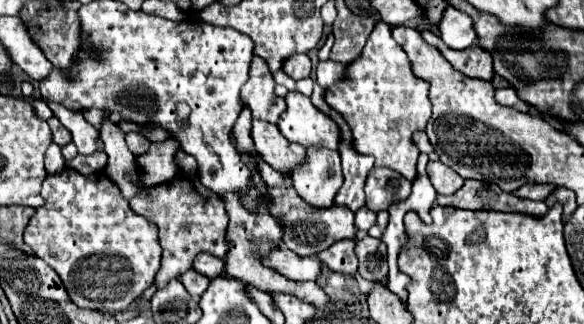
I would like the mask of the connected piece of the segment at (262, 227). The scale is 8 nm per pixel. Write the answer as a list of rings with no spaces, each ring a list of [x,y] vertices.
[[[224,194],[222,196],[226,202],[226,210],[230,214],[230,226],[228,226],[228,240],[230,240],[230,252],[226,256],[226,274],[232,278],[238,278],[242,282],[248,282],[252,286],[256,286],[258,290],[264,292],[286,292],[286,294],[294,294],[310,304],[314,304],[316,308],[326,308],[330,304],[330,298],[326,296],[326,292],[318,286],[318,284],[306,284],[306,282],[294,282],[294,280],[286,280],[282,274],[278,274],[276,270],[266,268],[260,258],[266,256],[266,252],[274,250],[278,246],[278,242],[282,240],[282,226],[280,222],[268,212],[266,204],[260,200],[258,206],[258,214],[250,214],[242,202],[240,196],[236,194]]]

